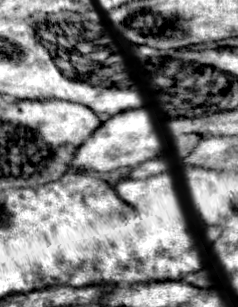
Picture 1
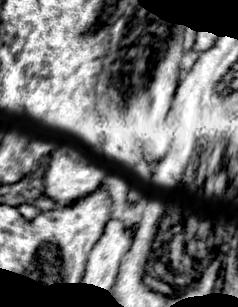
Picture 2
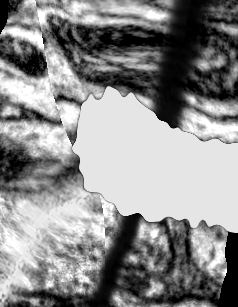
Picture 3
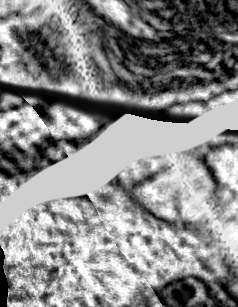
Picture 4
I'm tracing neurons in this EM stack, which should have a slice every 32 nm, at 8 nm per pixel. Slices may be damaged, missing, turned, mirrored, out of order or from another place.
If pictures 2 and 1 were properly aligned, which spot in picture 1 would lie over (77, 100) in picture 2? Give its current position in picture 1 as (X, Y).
(57, 196)

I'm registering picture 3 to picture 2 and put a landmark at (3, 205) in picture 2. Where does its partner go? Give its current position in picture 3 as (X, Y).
(188, 241)

